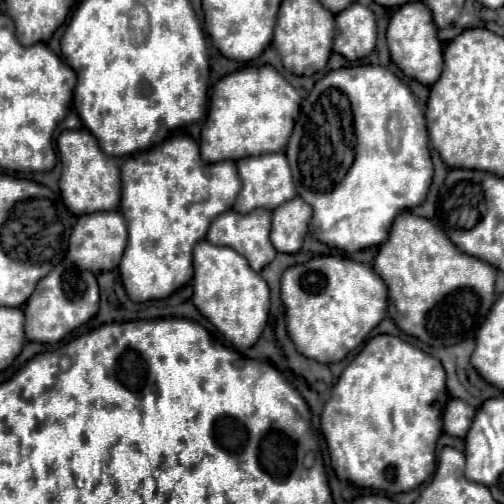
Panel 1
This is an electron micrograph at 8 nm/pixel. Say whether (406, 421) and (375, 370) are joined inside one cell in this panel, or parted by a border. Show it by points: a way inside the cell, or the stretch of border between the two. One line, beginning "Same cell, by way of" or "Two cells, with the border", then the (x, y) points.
Same cell, by way of (400, 418), (398, 404), (390, 394)

